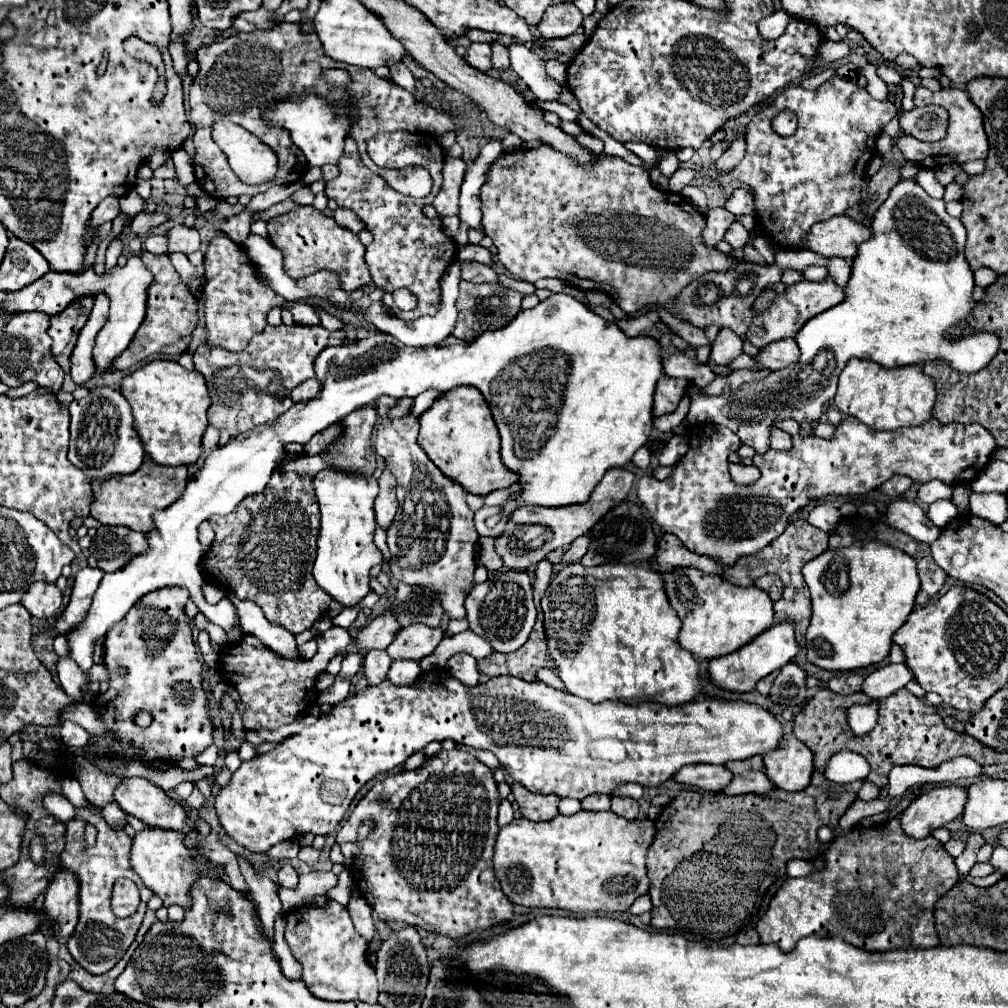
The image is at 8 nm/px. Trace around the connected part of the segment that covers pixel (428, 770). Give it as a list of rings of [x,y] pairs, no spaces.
[[[462,749],[440,751],[414,771],[400,771],[378,781],[354,807],[336,835],[336,843],[358,841],[358,829],[366,821],[372,821],[372,831],[362,841],[360,855],[352,863],[352,879],[372,911],[386,923],[404,921],[432,933],[460,939],[474,929],[486,929],[510,921],[514,913],[492,867],[494,843],[500,831],[496,823],[498,805],[498,785],[484,763]]]

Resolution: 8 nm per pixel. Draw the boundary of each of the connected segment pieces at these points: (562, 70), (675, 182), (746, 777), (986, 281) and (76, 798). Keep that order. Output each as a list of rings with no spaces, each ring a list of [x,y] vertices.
[[[551,59],[546,62],[546,72],[558,83],[562,83],[567,80],[567,70],[568,65],[563,64],[557,60]]]
[[[677,169],[674,175],[669,179],[670,191],[680,193],[685,186],[689,185],[695,174],[696,172],[692,169]]]
[[[748,771],[742,775],[736,775],[734,781],[722,789],[726,795],[740,795],[740,793],[768,793],[774,789],[774,783],[766,779],[764,773]]]
[[[986,267],[974,271],[974,283],[980,285],[980,287],[988,287],[988,285],[992,285],[996,277],[998,277],[998,273],[992,271],[992,269],[986,269]]]
[[[65,777],[63,780],[60,780],[60,785],[63,795],[69,799],[75,807],[95,806],[86,799],[76,778],[72,777],[70,779],[69,777]]]

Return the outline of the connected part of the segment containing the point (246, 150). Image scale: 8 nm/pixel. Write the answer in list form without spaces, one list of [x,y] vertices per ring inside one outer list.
[[[216,121],[212,131],[218,147],[228,155],[232,171],[248,185],[268,183],[277,173],[277,155],[256,135],[230,121]]]

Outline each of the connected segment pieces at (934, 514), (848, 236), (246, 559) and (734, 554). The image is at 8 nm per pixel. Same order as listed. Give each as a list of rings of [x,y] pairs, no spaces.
[[[938,499],[928,509],[928,517],[936,521],[938,527],[948,525],[954,519],[954,515],[956,515],[956,505],[950,499]]]
[[[834,215],[832,219],[812,225],[804,245],[828,257],[854,259],[858,245],[870,237],[872,237],[870,223],[850,219],[848,215]]]
[[[362,407],[360,411],[352,411],[352,415],[348,415],[348,419],[342,421],[344,435],[326,451],[320,455],[292,455],[286,461],[280,463],[280,467],[276,467],[276,471],[272,473],[266,489],[262,493],[256,495],[248,495],[248,499],[244,499],[244,503],[240,503],[240,507],[236,507],[236,511],[232,511],[232,515],[220,517],[220,515],[212,515],[210,525],[216,533],[208,553],[202,559],[202,569],[204,569],[204,577],[208,577],[210,581],[220,581],[222,589],[228,593],[234,593],[238,599],[248,599],[254,601],[266,615],[266,619],[274,625],[280,625],[284,629],[288,629],[290,633],[298,635],[306,629],[312,629],[312,625],[326,615],[330,603],[334,601],[326,591],[320,589],[320,585],[314,581],[312,575],[312,567],[316,561],[316,539],[318,539],[318,529],[320,529],[320,513],[318,513],[318,501],[312,489],[312,477],[330,465],[338,467],[342,465],[342,471],[360,471],[360,475],[372,475],[376,469],[376,455],[372,451],[372,429],[378,423],[378,413],[374,407]]]
[[[846,417],[838,427],[832,439],[820,439],[816,435],[802,437],[800,427],[794,419],[784,419],[778,423],[786,433],[792,435],[794,447],[790,451],[769,449],[765,454],[756,454],[752,461],[760,470],[761,477],[748,487],[738,487],[728,473],[728,455],[736,452],[741,445],[738,436],[727,427],[715,423],[706,425],[688,425],[690,433],[690,449],[688,453],[674,465],[674,473],[664,481],[648,475],[638,481],[638,497],[650,511],[652,519],[666,531],[674,533],[688,549],[708,555],[712,559],[720,559],[732,565],[742,555],[752,555],[766,547],[772,539],[784,531],[788,519],[802,509],[810,499],[818,499],[822,495],[862,495],[876,487],[880,487],[892,475],[908,475],[914,483],[926,483],[930,479],[940,479],[948,485],[970,483],[980,475],[980,471],[990,463],[996,443],[992,435],[980,425],[962,425],[950,423],[940,425],[930,419],[918,427],[902,427],[896,431],[878,431],[860,423],[854,417]]]

